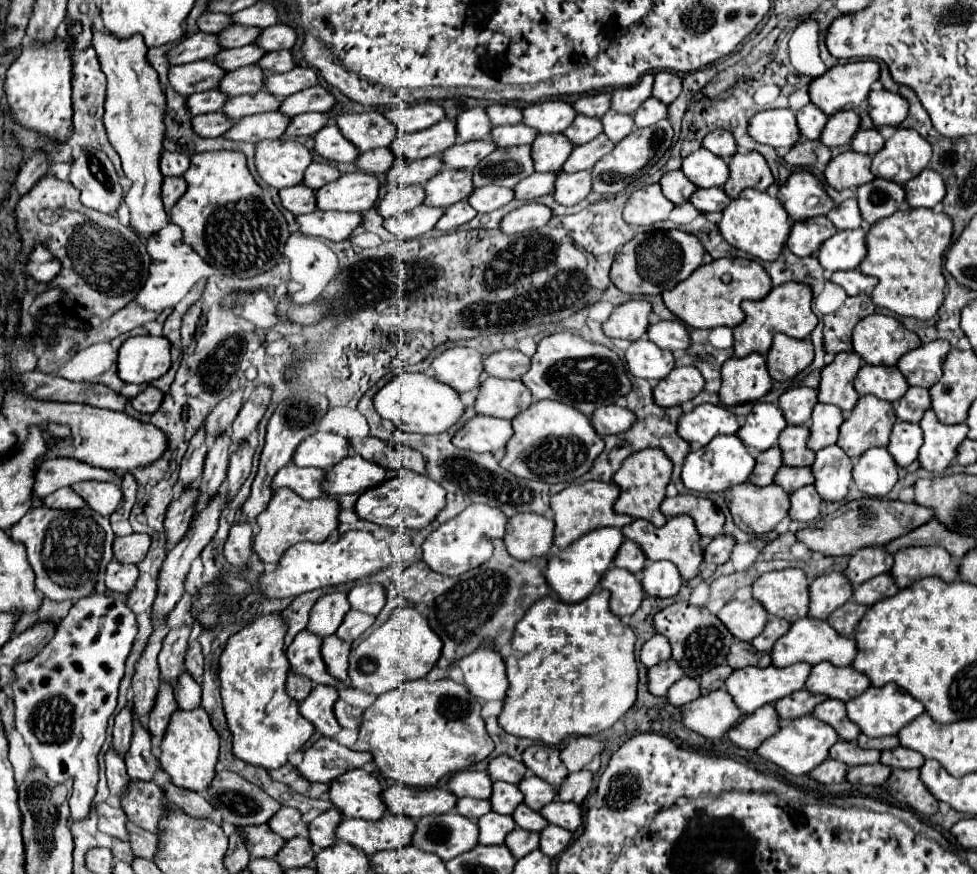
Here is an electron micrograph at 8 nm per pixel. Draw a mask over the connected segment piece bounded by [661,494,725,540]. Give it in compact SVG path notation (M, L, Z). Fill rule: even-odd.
M679 494L675 498L665 498L661 504L661 512L665 516L671 514L689 514L695 520L699 534L707 540L723 534L725 514L705 496L695 494Z

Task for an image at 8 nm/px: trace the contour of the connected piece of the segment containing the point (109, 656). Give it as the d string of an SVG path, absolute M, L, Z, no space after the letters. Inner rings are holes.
M87 596L71 606L69 614L57 624L55 636L35 658L13 666L15 678L11 682L11 690L15 700L17 730L29 746L35 764L43 768L53 782L63 784L67 780L73 780L73 790L69 796L73 820L85 818L91 808L99 770L97 754L105 742L109 716L115 712L117 706L117 690L123 678L127 652L131 650L135 634L135 614L121 600L113 596Z

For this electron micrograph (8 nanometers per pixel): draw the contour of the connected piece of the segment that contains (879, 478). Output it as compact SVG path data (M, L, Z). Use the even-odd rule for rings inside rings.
M887 448L867 450L853 466L855 486L869 496L885 496L897 482L897 464Z

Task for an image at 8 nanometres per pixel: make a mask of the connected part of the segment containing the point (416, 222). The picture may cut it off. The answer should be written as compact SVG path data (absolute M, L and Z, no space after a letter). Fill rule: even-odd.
M421 204L411 212L387 218L383 222L383 226L389 232L393 232L395 236L399 236L399 240L411 240L411 238L417 238L417 236L431 232L441 216L443 216L443 210Z

